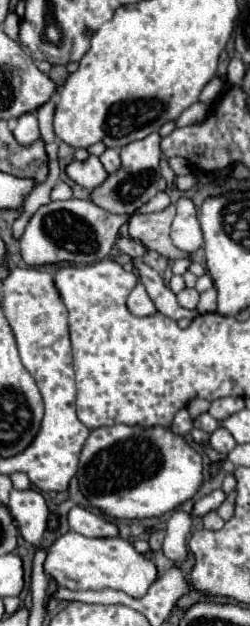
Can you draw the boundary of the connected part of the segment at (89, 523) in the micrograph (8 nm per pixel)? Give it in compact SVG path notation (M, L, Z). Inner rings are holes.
M72 507L68 511L68 523L70 529L86 535L86 537L116 537L118 529L112 521L84 509L84 507Z

